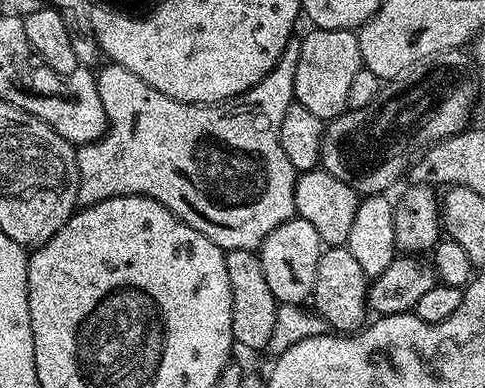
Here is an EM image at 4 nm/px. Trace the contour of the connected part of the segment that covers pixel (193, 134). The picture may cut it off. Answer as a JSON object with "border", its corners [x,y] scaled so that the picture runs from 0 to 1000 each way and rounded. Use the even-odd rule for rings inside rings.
{"border":[[[608,95],[594,106],[586,137],[575,147],[573,165],[515,235],[505,235],[489,260],[468,263],[464,271],[427,271],[421,265],[373,265],[289,209],[280,188],[264,188],[247,168],[227,162],[208,186],[200,186],[202,247],[214,271],[219,294],[219,343],[196,369],[173,369],[159,381],[161,394],[161,518],[163,526],[184,528],[229,513],[241,503],[303,503],[338,528],[367,564],[375,564],[396,590],[421,601],[439,626],[470,649],[478,642],[511,642],[513,647],[538,639],[540,624],[586,570],[608,562],[606,472],[610,443],[602,415],[586,397],[586,374],[577,374],[577,322],[586,314],[586,291],[594,291],[606,253],[606,201],[610,198],[610,157],[619,157],[621,98]]]}

